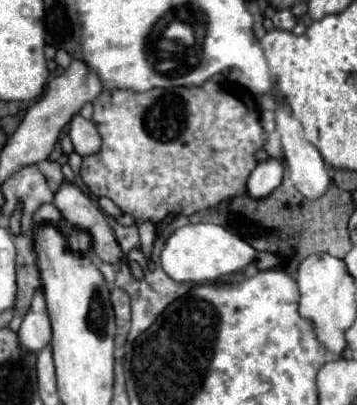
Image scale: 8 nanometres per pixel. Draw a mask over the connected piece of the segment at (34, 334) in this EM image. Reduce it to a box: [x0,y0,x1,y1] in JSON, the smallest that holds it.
[17,291,51,353]

